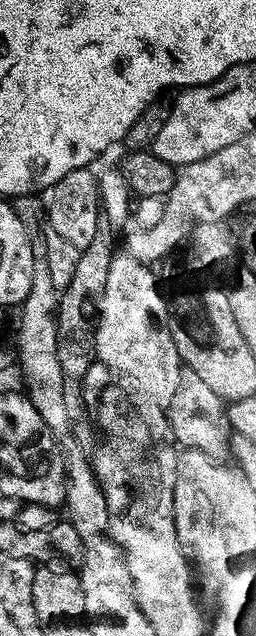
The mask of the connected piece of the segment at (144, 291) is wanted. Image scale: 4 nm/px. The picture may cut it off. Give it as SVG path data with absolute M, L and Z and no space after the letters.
M115 254L109 266L109 278L106 285L105 302L102 303L99 333L96 335L95 355L108 364L108 369L124 372L131 376L142 388L151 391L151 395L163 402L170 402L179 389L184 369L181 367L179 351L171 333L169 323L169 300L159 289L155 276L146 263L128 254Z

